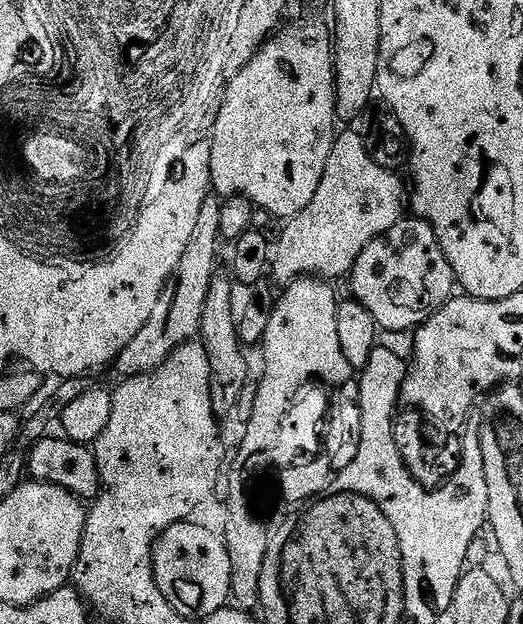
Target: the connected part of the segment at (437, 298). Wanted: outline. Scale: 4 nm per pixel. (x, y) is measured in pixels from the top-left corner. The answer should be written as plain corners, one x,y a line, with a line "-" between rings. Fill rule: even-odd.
404,216
389,232
385,232
380,238
375,238
357,256
355,267
349,275
354,301
361,303
373,316
375,325
380,330
410,330
423,325
428,318
433,317
437,311
451,301
457,290
455,273
445,260
445,252
441,252
441,244
433,232
433,228
418,216

